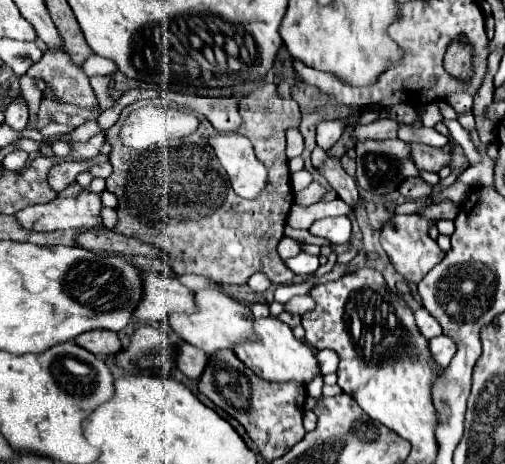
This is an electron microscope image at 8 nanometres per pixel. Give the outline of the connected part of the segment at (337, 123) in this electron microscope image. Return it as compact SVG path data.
M347 118L331 120L331 122L321 122L317 126L317 144L327 152L341 138L345 126L347 126Z

